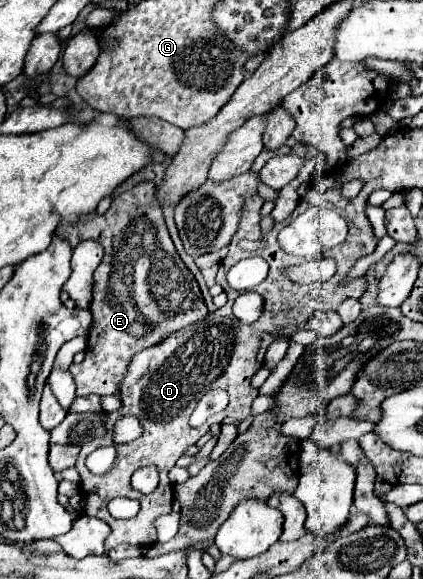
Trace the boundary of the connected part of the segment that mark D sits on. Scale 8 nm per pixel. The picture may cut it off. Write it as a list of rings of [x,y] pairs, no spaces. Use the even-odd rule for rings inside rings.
[[[253,196],[253,198],[247,200],[241,224],[239,224],[239,228],[237,228],[237,232],[235,232],[235,236],[233,236],[233,240],[229,244],[229,254],[219,266],[217,284],[223,286],[223,290],[229,296],[229,302],[223,308],[207,314],[203,320],[197,320],[195,324],[191,324],[187,328],[181,328],[179,332],[167,336],[167,340],[163,340],[163,342],[159,342],[159,344],[155,344],[155,346],[151,346],[151,348],[147,348],[143,352],[137,352],[131,358],[131,364],[127,366],[127,372],[123,374],[123,380],[119,384],[121,408],[107,414],[107,424],[115,424],[115,420],[119,416],[133,414],[133,416],[137,416],[141,420],[141,424],[145,428],[143,436],[129,442],[129,444],[115,446],[113,438],[111,438],[111,432],[107,430],[107,436],[101,436],[99,440],[87,442],[79,452],[75,468],[81,474],[83,496],[95,498],[95,500],[87,500],[87,512],[85,514],[101,518],[111,526],[111,534],[105,540],[107,550],[111,550],[111,548],[115,548],[115,546],[119,546],[123,542],[135,544],[135,546],[139,546],[139,544],[153,546],[157,542],[155,520],[159,516],[165,516],[165,514],[172,511],[173,486],[171,486],[171,482],[167,478],[167,472],[175,466],[177,458],[185,452],[187,446],[197,444],[197,440],[207,434],[211,424],[219,424],[223,418],[233,418],[237,422],[243,422],[245,418],[251,416],[251,402],[255,400],[255,388],[251,388],[249,380],[259,368],[263,368],[261,362],[265,358],[265,352],[267,352],[269,344],[275,342],[279,338],[279,334],[285,334],[285,330],[287,330],[287,336],[293,336],[293,330],[301,330],[303,324],[307,322],[307,318],[311,318],[317,312],[319,298],[315,300],[313,288],[311,288],[311,296],[309,296],[309,286],[299,286],[299,284],[291,282],[287,278],[287,274],[285,274],[285,270],[289,266],[297,266],[297,258],[285,254],[279,248],[277,234],[279,234],[279,230],[283,226],[287,226],[293,220],[291,216],[273,226],[273,230],[267,234],[267,246],[263,250],[245,252],[245,250],[239,248],[239,240],[243,240],[243,238],[247,238],[247,240],[259,240],[261,238],[261,228],[259,228],[259,220],[261,220],[259,218],[259,208],[261,206],[263,206],[263,198],[259,198],[259,196]],[[259,254],[261,254],[261,258],[265,258],[269,262],[267,278],[255,288],[265,298],[265,310],[263,310],[263,314],[261,314],[261,318],[257,322],[243,324],[243,322],[239,322],[235,318],[235,314],[231,314],[233,300],[237,298],[239,292],[229,288],[229,284],[225,280],[225,274],[239,260],[259,256]],[[215,388],[223,388],[229,394],[229,406],[223,412],[211,416],[203,426],[193,428],[189,424],[189,418],[191,418],[197,402],[201,400],[203,392],[209,392],[209,390],[215,390]],[[99,446],[115,446],[117,452],[119,452],[113,470],[109,474],[105,474],[105,476],[91,474],[85,468],[85,458]],[[147,464],[157,466],[161,480],[159,480],[159,486],[157,486],[157,490],[153,494],[139,494],[139,492],[135,492],[131,488],[129,478],[137,468],[147,466]],[[115,496],[127,496],[127,498],[139,500],[141,502],[141,512],[131,520],[113,518],[109,514],[109,510],[107,510],[107,502],[113,500]]]

